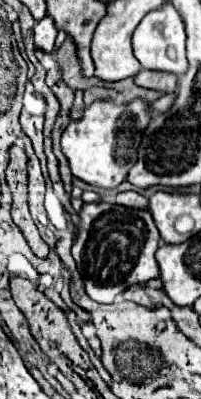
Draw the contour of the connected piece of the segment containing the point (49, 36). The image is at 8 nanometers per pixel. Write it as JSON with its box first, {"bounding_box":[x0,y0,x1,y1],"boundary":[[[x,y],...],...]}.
{"bounding_box":[34,16,56,54],"boundary":[[[44,16],[34,28],[34,46],[36,46],[36,50],[50,54],[54,50],[54,40],[56,40],[54,22],[48,16]]]}

